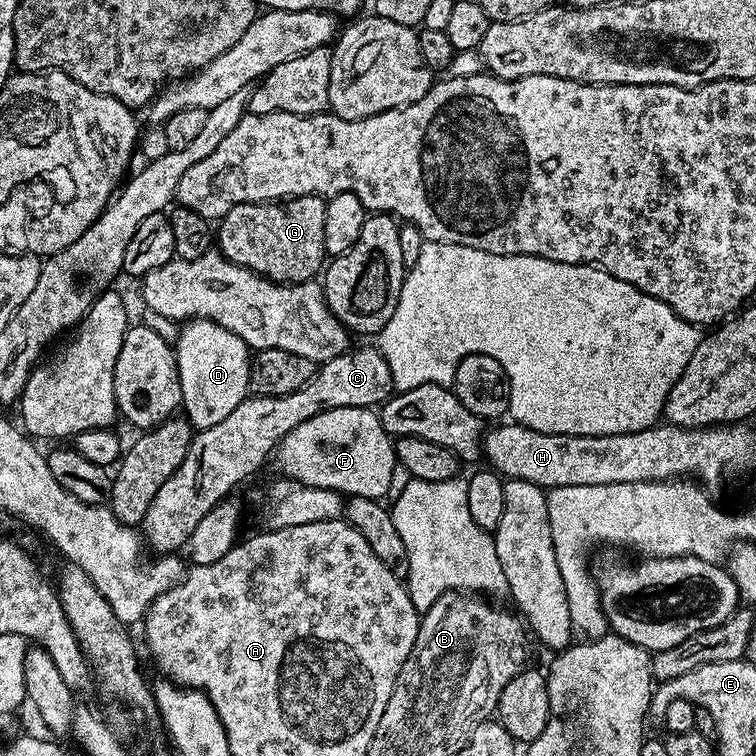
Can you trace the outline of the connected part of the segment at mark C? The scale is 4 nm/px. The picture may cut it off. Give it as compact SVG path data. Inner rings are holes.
M379 347L356 348L343 352L338 358L330 358L324 364L319 365L316 376L310 383L286 396L258 396L249 395L243 402L234 408L233 412L222 418L218 426L201 428L193 435L190 442L190 450L186 450L186 458L182 458L182 466L162 482L158 494L154 494L154 502L150 502L150 510L146 510L146 518L142 525L142 540L148 544L156 554L176 554L187 545L190 534L194 534L198 522L214 510L216 504L225 503L226 498L232 492L232 488L239 486L243 480L248 480L264 463L269 463L270 457L279 448L282 438L294 430L314 414L322 414L326 410L335 408L371 408L383 405L389 396L393 395L392 375L386 358L380 352Z

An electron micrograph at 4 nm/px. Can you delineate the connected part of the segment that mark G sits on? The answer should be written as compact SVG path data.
M294 196L279 202L239 204L223 213L219 221L218 251L230 262L278 284L302 284L313 279L325 263L325 226L326 200L322 196Z

